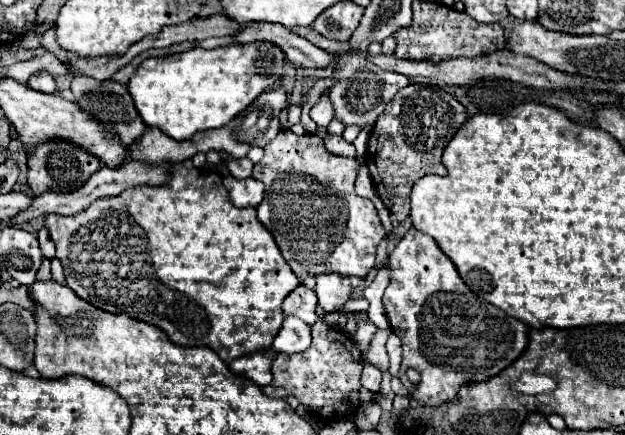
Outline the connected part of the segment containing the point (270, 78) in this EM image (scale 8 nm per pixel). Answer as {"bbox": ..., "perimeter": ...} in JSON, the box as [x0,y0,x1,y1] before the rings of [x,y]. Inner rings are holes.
{"bbox":[128,42,286,140],"perimeter":[[[272,42],[228,44],[214,50],[190,48],[180,54],[144,60],[128,82],[142,120],[160,128],[174,140],[188,140],[192,134],[220,128],[246,110],[260,92],[280,84],[280,64],[286,56]]]}

